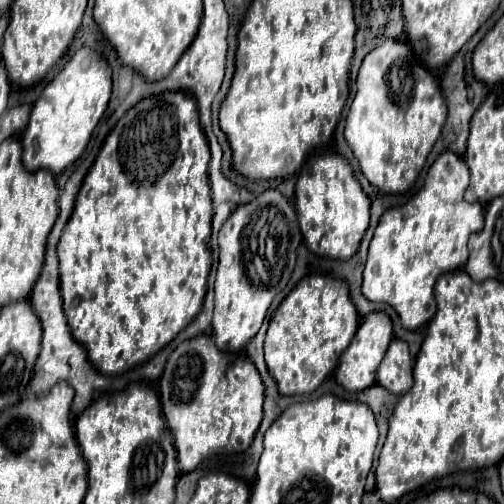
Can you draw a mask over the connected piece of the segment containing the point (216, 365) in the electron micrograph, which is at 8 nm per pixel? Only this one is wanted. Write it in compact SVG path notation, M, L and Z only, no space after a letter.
M211 335L183 341L173 351L159 381L159 395L167 427L173 433L181 473L195 471L199 463L207 457L247 451L263 417L263 381L259 381L255 365L251 365L245 355L219 353L219 349L215 349L215 343L211 341Z

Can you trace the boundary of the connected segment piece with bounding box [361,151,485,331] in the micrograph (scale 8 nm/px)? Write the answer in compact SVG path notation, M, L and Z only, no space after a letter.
M445 151L431 165L425 185L417 193L417 197L413 197L407 205L403 205L399 209L389 209L387 213L383 213L383 217L375 229L375 235L369 245L367 265L363 271L361 291L369 301L391 305L397 311L401 325L405 329L417 331L431 321L431 317L435 315L435 309L437 309L435 297L433 297L433 285L435 285L437 277L463 267L469 259L469 247L467 247L469 237L473 233L483 231L483 223L485 223L483 207L479 203L467 203L463 199L467 183L469 183L469 169L467 169L463 157L459 157L451 151Z

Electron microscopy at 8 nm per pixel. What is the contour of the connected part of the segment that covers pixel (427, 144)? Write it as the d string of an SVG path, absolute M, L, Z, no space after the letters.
M385 41L373 49L357 75L357 97L349 109L345 139L363 175L381 193L397 195L415 185L445 123L447 105L437 79L419 65L407 43Z

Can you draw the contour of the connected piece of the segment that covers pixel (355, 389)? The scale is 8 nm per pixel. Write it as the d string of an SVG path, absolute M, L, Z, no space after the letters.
M371 313L371 317L363 317L357 335L353 337L351 345L345 349L345 353L339 359L339 367L337 367L337 375L335 375L337 383L349 393L361 393L367 387L375 385L377 367L379 367L379 363L381 363L391 339L393 339L391 319L385 313Z

